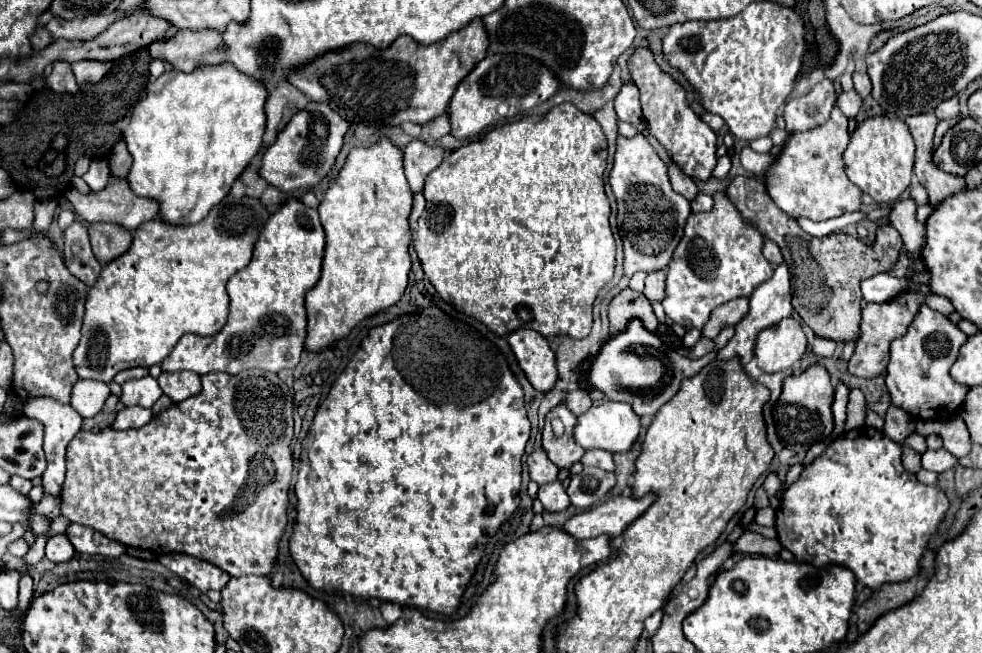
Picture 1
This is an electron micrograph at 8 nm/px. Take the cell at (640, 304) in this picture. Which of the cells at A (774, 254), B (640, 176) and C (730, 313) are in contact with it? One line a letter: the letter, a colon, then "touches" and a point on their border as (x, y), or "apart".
A: apart
B: touches (646, 297)
C: apart

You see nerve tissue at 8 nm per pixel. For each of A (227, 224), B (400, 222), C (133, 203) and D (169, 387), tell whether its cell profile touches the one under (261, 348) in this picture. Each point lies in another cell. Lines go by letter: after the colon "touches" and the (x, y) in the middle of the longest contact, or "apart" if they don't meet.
A: touches (227, 295)
B: touches (317, 280)
C: apart
D: touches (183, 370)

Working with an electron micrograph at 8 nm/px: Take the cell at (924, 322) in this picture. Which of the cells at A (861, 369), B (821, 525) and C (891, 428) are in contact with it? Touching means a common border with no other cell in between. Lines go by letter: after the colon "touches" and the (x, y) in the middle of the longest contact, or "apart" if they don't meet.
A: touches (909, 326)
B: apart
C: touches (904, 410)

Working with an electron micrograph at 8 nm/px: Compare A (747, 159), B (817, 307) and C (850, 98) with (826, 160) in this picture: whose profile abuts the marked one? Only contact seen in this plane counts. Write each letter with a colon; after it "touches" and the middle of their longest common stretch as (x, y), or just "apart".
A: touches (767, 169)
B: touches (775, 202)
C: touches (842, 111)

